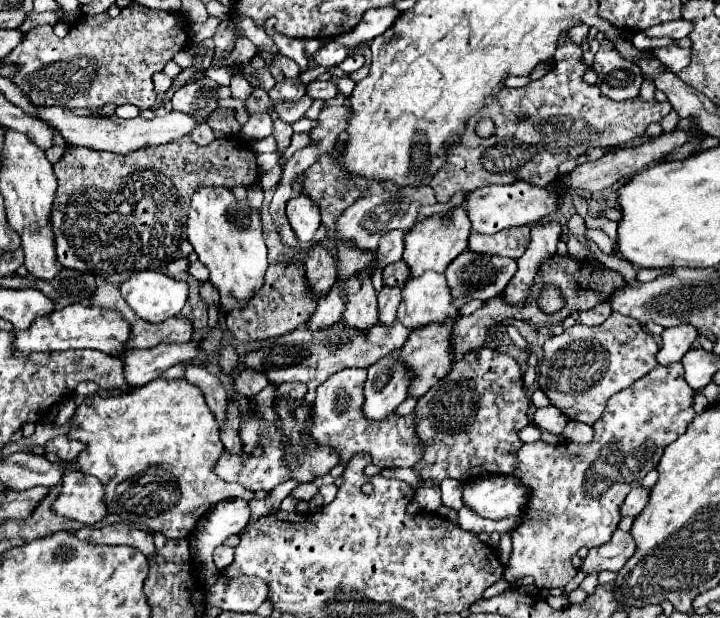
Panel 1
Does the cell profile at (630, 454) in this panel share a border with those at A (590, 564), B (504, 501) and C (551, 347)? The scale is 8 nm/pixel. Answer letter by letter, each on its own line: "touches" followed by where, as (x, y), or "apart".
A: touches (604, 542)
B: touches (528, 493)
C: touches (622, 390)

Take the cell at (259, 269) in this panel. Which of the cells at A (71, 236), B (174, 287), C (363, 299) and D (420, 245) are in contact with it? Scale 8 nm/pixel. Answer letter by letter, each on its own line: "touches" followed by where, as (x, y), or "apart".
A: touches (190, 206)
B: apart
C: apart
D: apart

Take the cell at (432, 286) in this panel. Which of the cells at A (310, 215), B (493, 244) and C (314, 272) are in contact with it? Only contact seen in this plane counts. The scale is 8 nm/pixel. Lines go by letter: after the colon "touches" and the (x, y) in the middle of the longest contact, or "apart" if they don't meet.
A: apart
B: apart
C: apart

